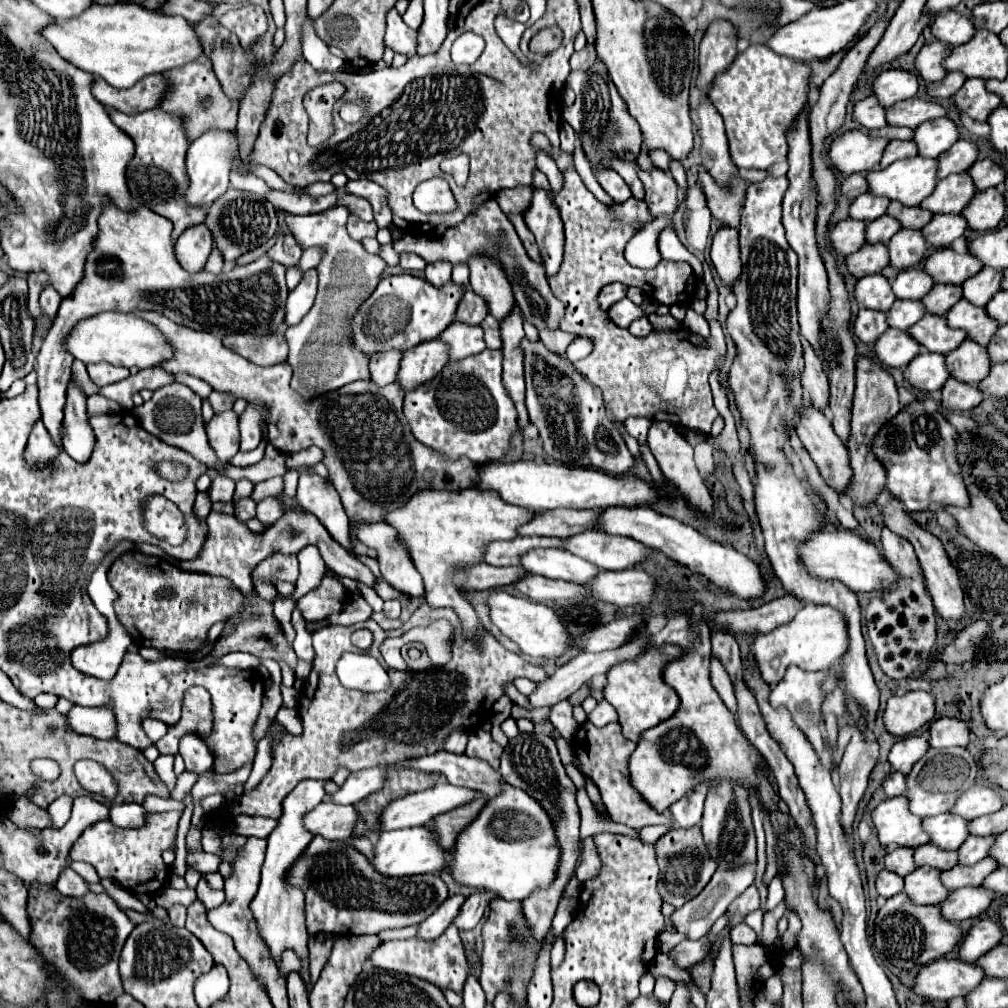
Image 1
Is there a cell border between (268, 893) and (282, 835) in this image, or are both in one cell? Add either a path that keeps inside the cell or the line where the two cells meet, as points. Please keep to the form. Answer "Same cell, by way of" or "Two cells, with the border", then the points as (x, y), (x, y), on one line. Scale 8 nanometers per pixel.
Same cell, by way of (280, 863)

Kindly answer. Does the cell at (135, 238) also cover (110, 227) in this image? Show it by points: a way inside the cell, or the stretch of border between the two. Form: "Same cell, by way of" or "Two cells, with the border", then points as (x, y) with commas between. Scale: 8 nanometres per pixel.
Same cell, by way of (110, 233)

